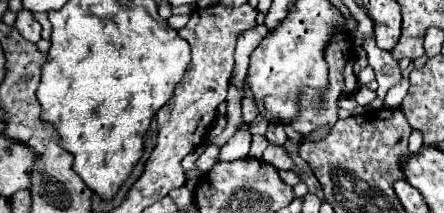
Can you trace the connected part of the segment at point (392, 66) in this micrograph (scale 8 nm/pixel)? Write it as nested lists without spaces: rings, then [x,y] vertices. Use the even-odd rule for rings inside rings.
[[[373,34],[365,36],[363,50],[367,52],[369,66],[375,70],[375,76],[377,76],[377,82],[379,82],[377,96],[385,98],[385,94],[389,92],[389,88],[395,86],[401,80],[401,76],[403,76],[401,70],[399,70],[399,66],[397,66],[397,60],[389,52],[377,48]]]

